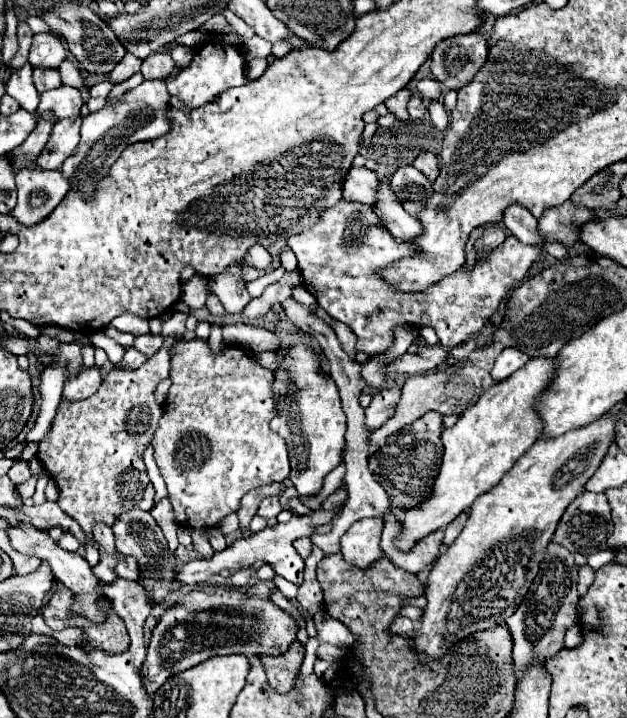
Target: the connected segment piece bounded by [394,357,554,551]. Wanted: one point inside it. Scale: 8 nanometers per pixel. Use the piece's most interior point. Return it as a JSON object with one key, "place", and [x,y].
{"place":[488,438]}

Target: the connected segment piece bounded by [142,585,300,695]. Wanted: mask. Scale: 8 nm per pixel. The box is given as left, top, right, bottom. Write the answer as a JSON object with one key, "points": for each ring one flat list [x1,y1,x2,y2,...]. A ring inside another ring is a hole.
{"points":[[212,585,194,589,166,609,158,619,158,625,152,629,152,639,142,667,144,687,154,695,174,673,190,669,216,655,280,655,296,641,298,629,298,621,288,611,236,587]]}

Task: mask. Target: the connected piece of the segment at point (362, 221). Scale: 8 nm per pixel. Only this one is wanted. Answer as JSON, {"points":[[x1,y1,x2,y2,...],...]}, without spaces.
{"points":[[338,201,320,213,316,225,288,237,286,243,298,257,304,287,308,287,330,317,354,331,354,349,370,357,386,353,392,347,396,327,434,327,444,349,464,343,484,327,502,297,522,283,530,265,544,249,544,245,524,245,510,235,492,255,478,259,472,271,464,271,462,267,424,293,400,293,378,277,376,269,412,255,414,249,404,241,396,241,384,229,370,205]]}

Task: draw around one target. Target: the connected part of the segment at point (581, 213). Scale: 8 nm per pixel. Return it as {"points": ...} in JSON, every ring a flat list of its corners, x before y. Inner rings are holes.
{"points":[[572,199,548,209,540,221,538,229,544,235,546,243,562,243,562,245,574,245,578,241,578,229,582,223,590,221,594,213,586,209,584,205,576,205]]}

